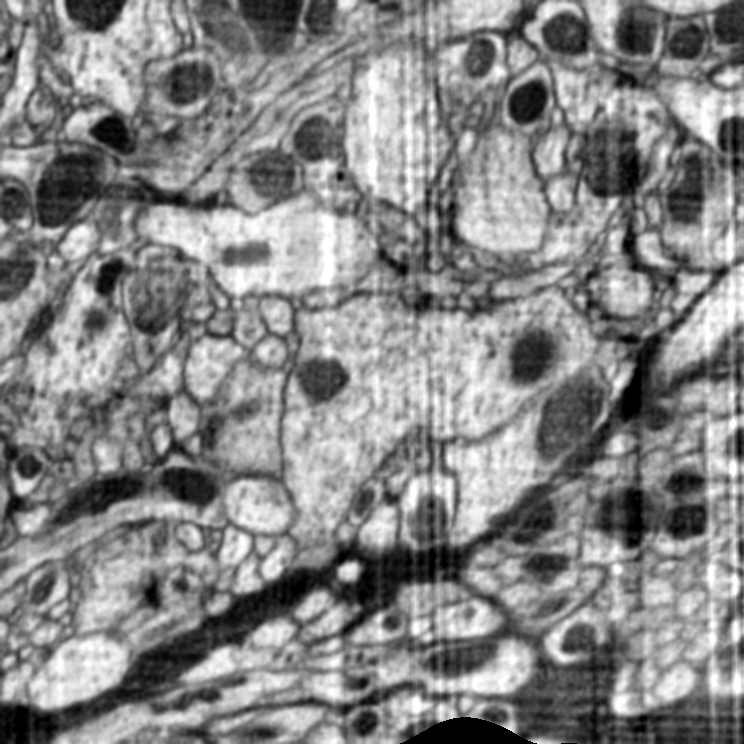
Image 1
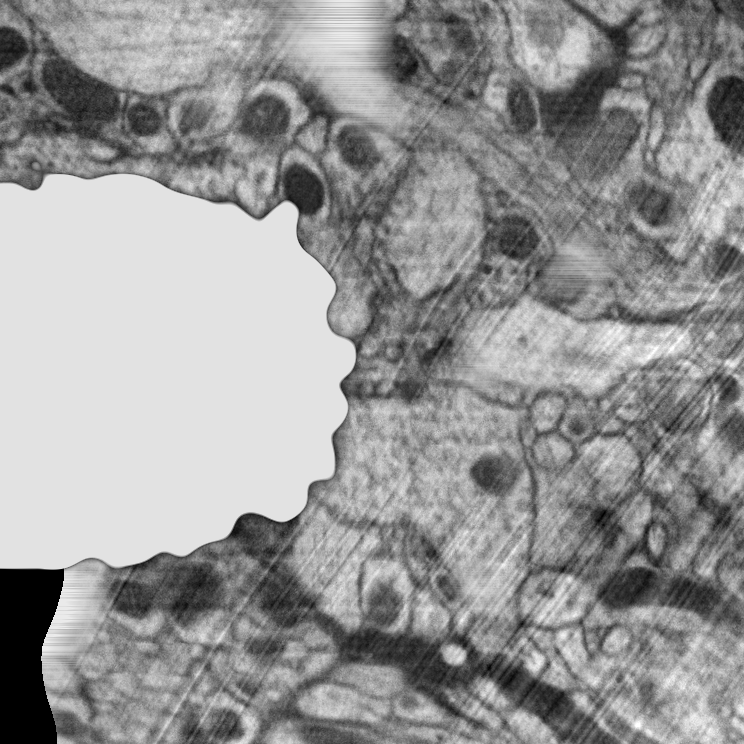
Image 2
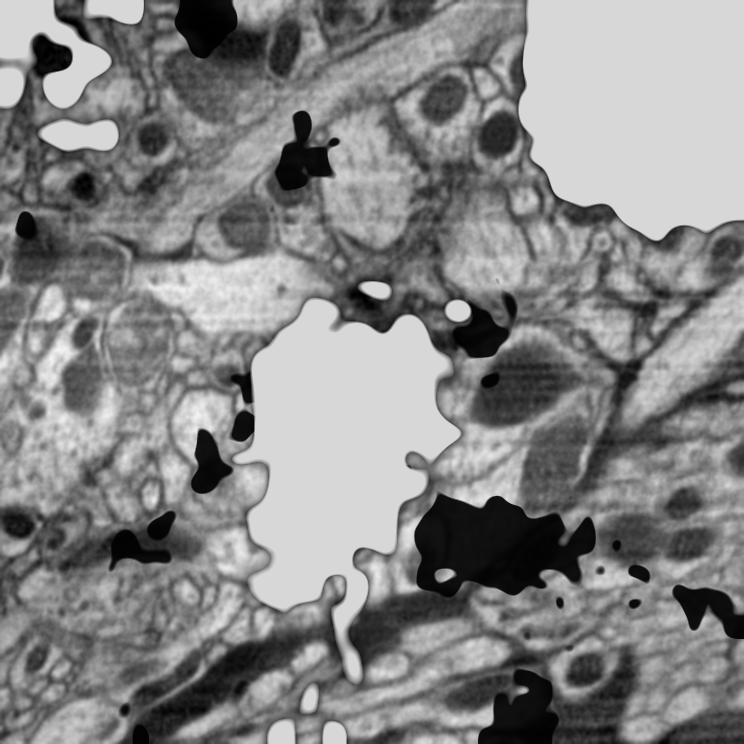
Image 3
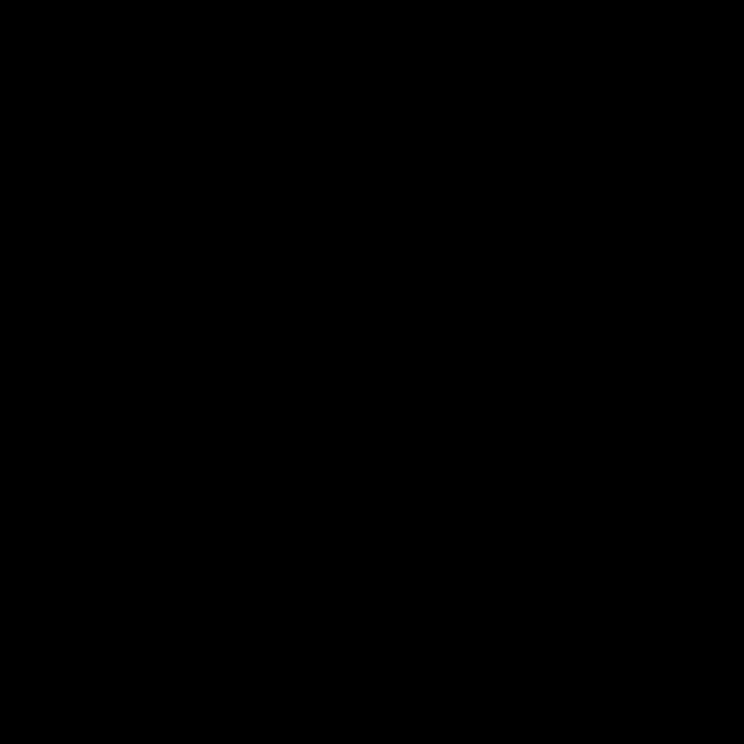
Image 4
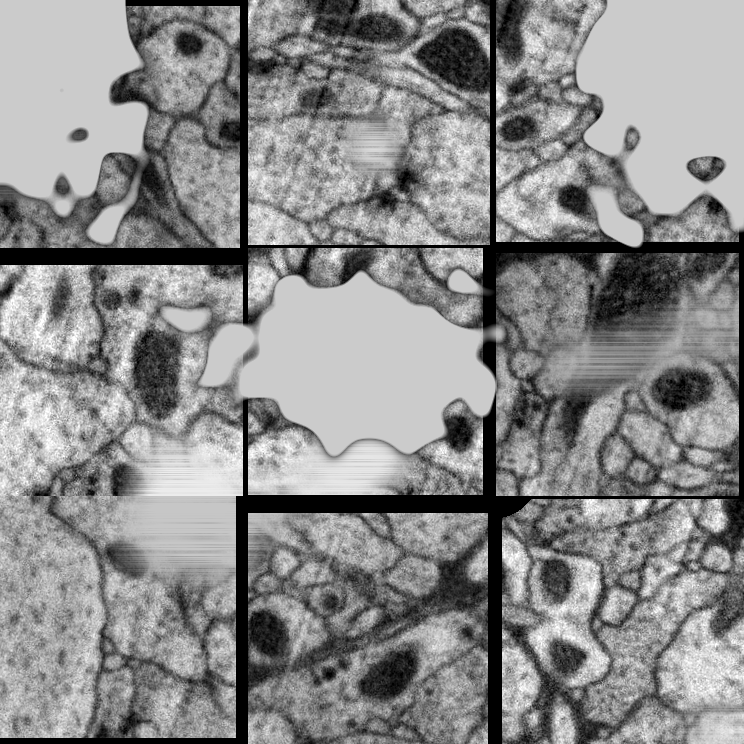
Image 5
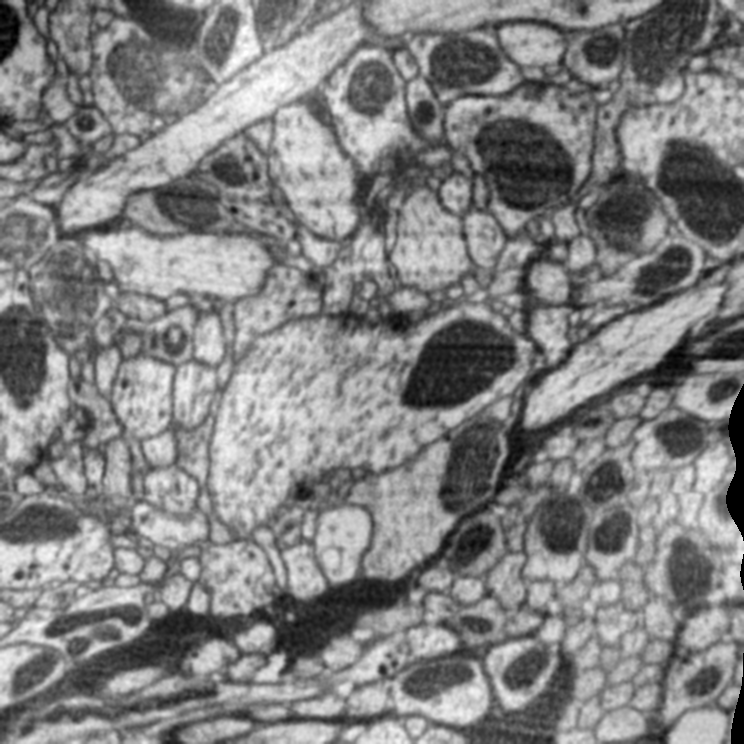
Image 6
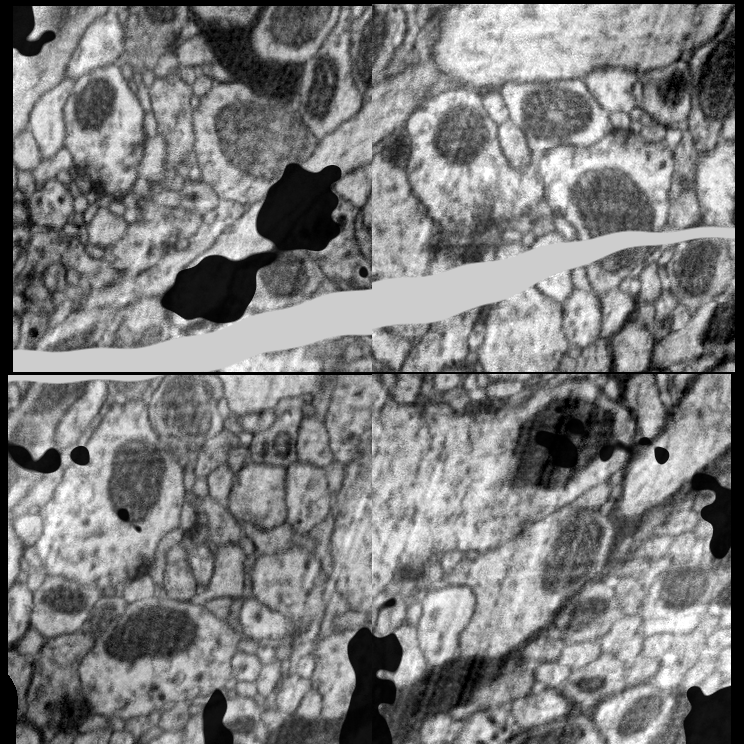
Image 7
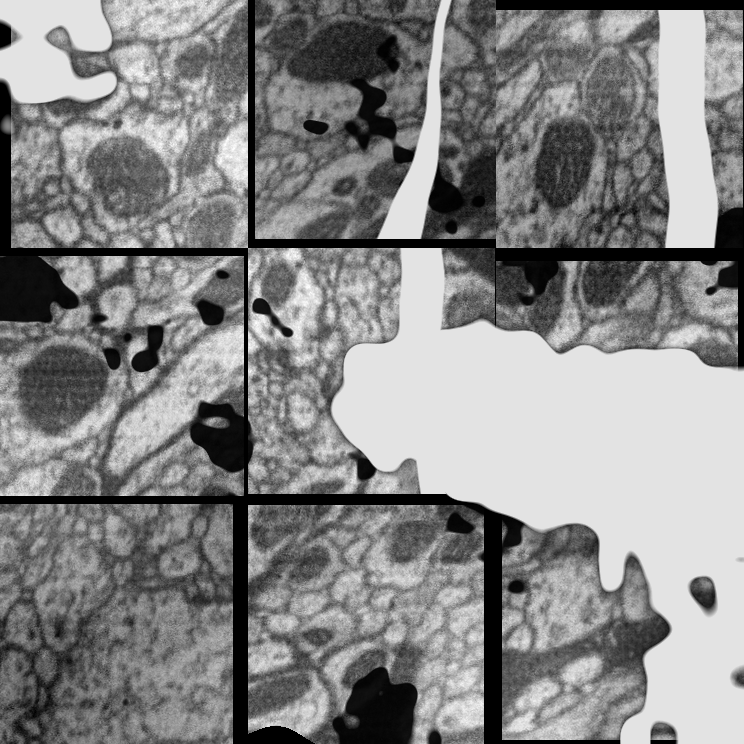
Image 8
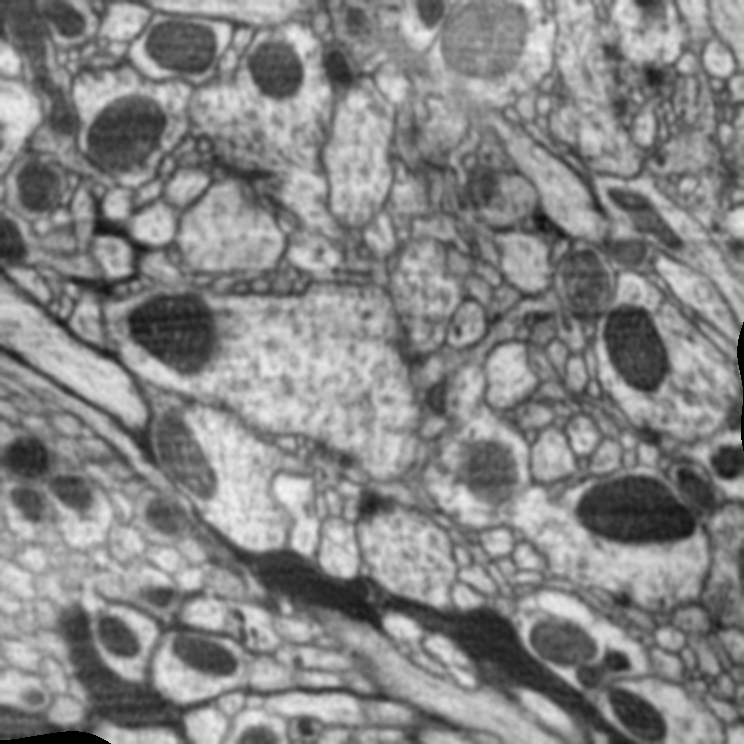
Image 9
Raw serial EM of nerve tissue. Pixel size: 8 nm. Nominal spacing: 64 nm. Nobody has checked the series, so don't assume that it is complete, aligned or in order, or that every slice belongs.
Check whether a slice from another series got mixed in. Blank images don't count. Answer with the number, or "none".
5

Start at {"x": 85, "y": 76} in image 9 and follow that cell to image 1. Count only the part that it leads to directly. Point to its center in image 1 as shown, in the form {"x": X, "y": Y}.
{"x": 620, "y": 120}

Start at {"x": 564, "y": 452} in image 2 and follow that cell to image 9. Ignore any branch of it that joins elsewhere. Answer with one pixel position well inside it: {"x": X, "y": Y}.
{"x": 483, "y": 468}

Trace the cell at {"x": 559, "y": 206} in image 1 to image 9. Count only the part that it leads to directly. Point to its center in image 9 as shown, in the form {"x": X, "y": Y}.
{"x": 154, "y": 227}

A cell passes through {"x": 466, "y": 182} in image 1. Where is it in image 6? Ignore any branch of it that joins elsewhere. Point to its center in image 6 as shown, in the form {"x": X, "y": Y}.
{"x": 429, "y": 250}

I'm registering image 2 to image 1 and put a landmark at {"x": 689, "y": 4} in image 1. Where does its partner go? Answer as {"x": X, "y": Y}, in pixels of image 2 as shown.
{"x": 141, "y": 83}

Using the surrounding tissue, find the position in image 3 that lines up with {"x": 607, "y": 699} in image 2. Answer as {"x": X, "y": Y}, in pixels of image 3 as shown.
{"x": 193, "y": 648}

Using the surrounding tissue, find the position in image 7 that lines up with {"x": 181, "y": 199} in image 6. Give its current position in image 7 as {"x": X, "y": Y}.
{"x": 280, "y": 266}

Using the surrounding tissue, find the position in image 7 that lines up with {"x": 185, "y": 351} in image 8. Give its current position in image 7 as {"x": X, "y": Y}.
{"x": 690, "y": 391}

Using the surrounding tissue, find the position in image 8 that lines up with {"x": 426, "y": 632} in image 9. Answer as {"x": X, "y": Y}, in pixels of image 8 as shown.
{"x": 555, "y": 678}

